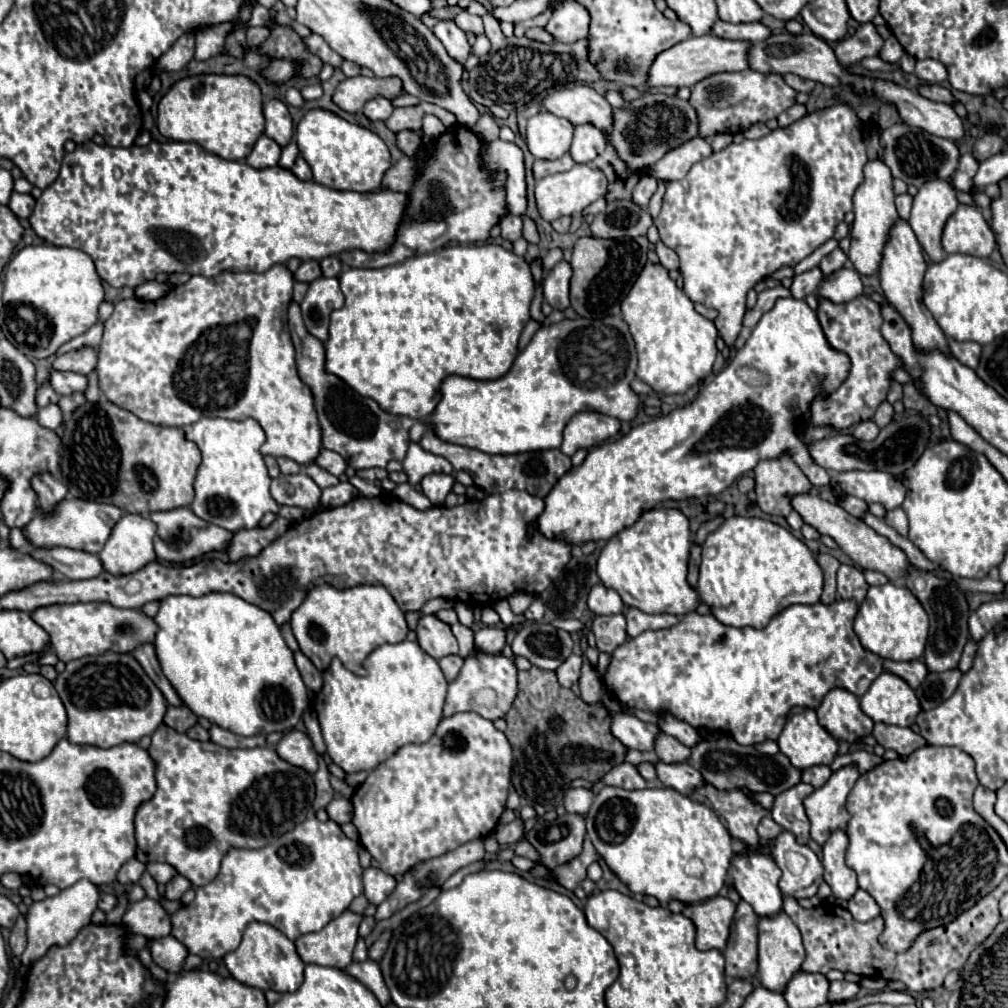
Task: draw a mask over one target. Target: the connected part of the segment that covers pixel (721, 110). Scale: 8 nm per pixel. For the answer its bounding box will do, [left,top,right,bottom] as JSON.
[689,69,797,139]

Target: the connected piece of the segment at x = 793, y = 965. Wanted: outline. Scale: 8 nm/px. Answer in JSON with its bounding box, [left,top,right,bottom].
[757,911,805,991]

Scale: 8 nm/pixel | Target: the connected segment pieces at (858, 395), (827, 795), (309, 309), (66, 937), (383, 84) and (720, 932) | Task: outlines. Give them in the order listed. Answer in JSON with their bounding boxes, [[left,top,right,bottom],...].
[[811,295,903,431],[805,763,859,845],[301,277,345,341],[21,879,99,967],[333,75,403,113],[683,897,735,951]]

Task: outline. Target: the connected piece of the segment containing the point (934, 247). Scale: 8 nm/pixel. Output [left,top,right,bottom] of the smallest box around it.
[909,179,957,261]

